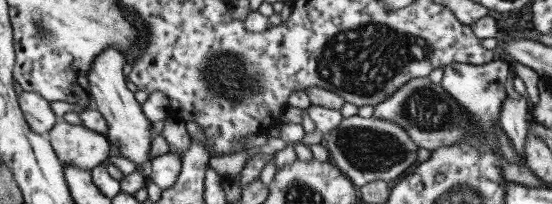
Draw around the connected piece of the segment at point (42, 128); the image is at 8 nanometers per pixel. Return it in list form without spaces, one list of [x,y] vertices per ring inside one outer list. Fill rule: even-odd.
[[[23,91],[17,102],[24,121],[34,133],[44,135],[50,131],[56,117],[50,110],[49,102],[34,91]]]

